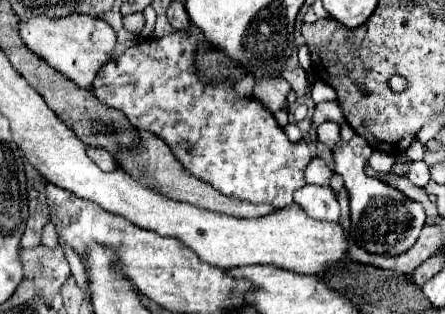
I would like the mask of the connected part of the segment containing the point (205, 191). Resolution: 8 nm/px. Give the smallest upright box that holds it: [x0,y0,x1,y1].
[123,132,275,218]

